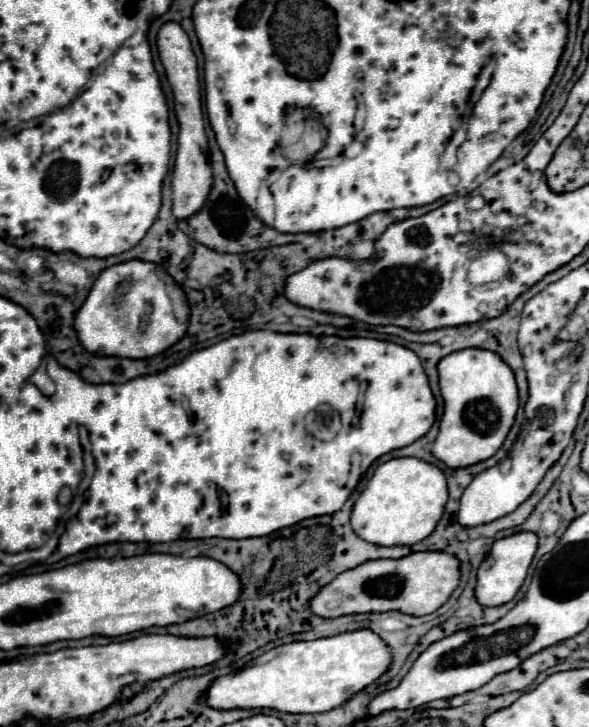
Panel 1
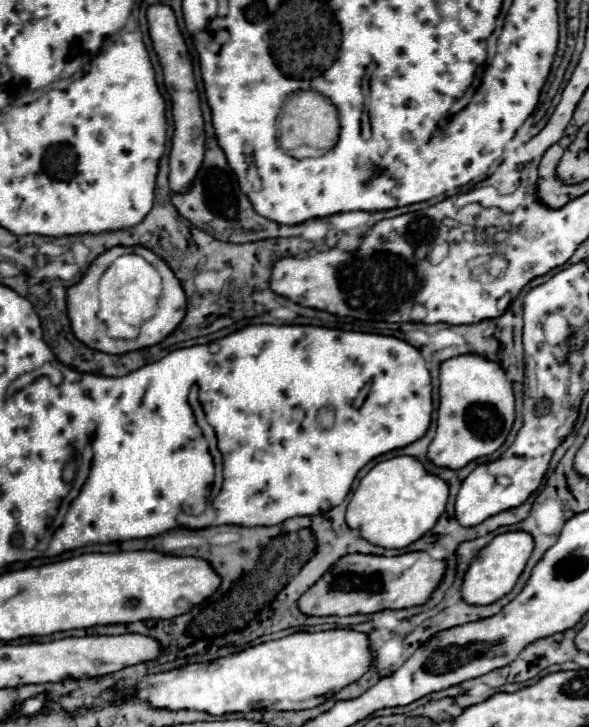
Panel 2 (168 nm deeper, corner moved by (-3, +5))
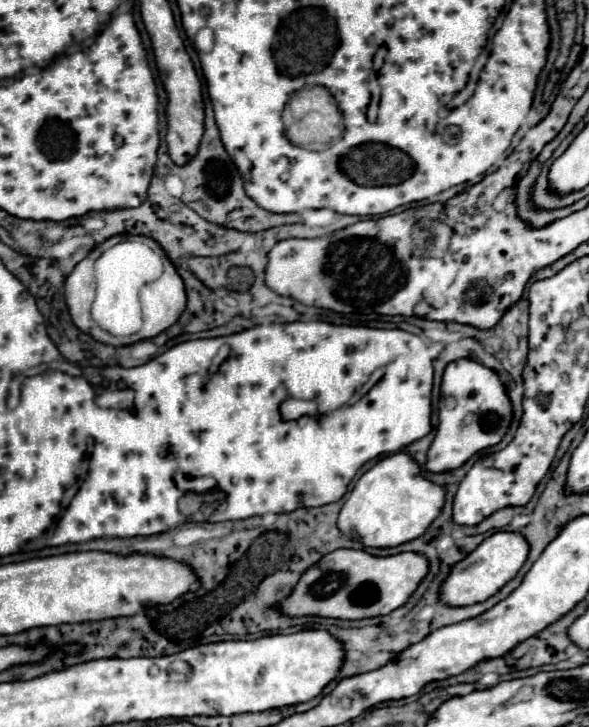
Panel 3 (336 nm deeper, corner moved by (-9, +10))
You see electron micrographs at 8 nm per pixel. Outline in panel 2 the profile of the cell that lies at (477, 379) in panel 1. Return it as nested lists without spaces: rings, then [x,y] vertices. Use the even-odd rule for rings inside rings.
[[[480,354],[448,358],[440,366],[440,406],[438,428],[430,442],[428,458],[436,466],[452,470],[496,452],[514,424],[514,390],[504,368]]]

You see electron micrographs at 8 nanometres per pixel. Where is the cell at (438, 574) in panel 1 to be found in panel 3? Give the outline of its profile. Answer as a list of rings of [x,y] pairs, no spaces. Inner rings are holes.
[[[336,549],[306,569],[292,593],[276,605],[288,617],[316,615],[332,619],[368,619],[388,615],[408,601],[428,573],[428,561],[420,553],[374,557],[362,549]]]

